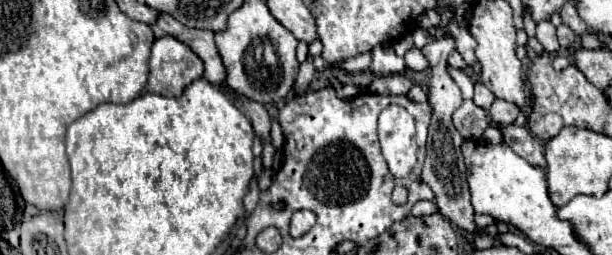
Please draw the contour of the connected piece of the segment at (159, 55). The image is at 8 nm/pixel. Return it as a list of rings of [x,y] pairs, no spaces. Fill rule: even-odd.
[[[173,36],[157,38],[151,48],[149,82],[145,92],[179,96],[187,84],[203,76],[201,58]]]

